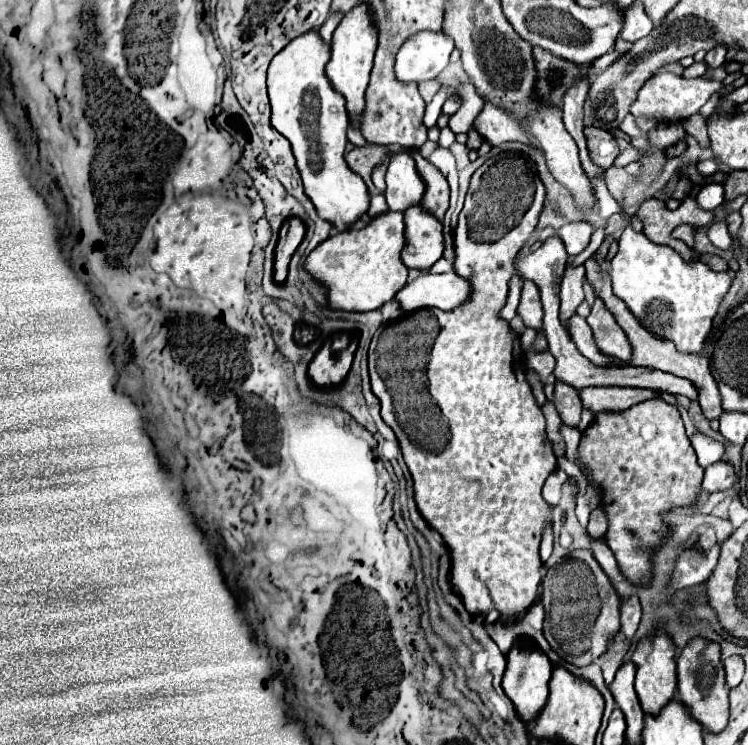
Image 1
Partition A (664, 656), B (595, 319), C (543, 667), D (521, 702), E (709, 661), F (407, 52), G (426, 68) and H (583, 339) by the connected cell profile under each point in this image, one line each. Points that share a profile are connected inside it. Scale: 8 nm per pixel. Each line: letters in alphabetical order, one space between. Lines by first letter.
A
B
C D
E
F G
H

